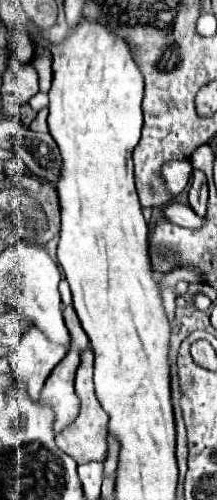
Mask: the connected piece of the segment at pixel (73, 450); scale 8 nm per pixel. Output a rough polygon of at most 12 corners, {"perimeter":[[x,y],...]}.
{"perimeter":[[92,349],[80,353],[80,415],[56,445],[76,463],[106,459],[108,417],[96,399]]}

